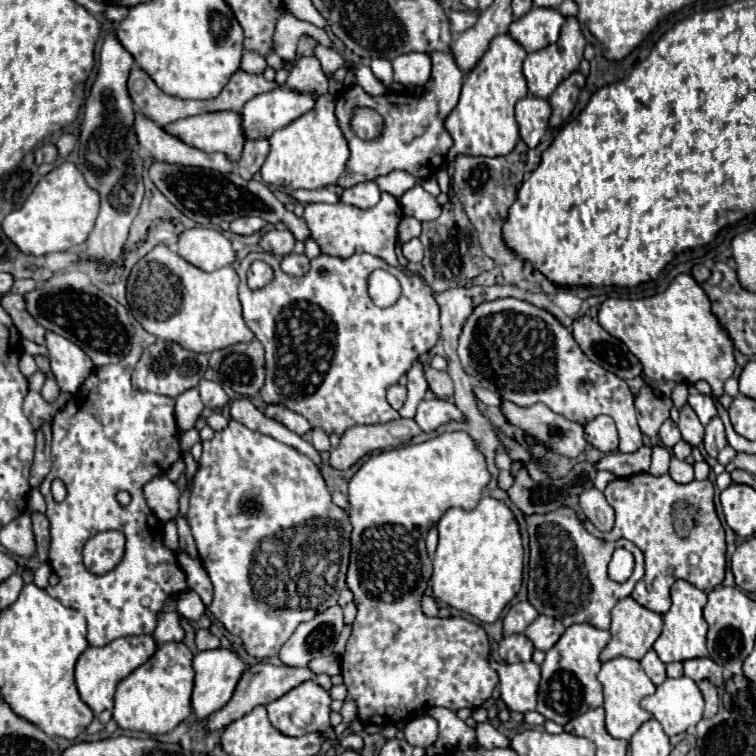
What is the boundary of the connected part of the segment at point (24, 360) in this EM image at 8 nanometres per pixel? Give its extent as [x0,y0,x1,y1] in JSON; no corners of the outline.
[20,353,38,377]

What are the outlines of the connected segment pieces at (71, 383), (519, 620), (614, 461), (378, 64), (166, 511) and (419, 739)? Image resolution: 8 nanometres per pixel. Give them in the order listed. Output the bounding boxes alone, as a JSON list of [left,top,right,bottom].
[[46,331,94,395],[504,603,538,635],[594,447,650,477],[370,59,392,87],[144,475,180,521],[404,715,438,747]]

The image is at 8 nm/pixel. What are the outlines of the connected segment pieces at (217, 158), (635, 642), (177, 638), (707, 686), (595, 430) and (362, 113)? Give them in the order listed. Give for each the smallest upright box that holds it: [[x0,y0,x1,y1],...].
[[134,113,234,171],[600,597,662,661],[154,613,185,643],[698,679,718,717],[584,415,620,453],[352,109,382,139]]

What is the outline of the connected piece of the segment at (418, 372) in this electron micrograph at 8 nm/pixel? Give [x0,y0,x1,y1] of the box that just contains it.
[400,361,428,417]

